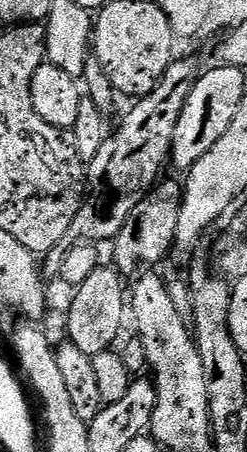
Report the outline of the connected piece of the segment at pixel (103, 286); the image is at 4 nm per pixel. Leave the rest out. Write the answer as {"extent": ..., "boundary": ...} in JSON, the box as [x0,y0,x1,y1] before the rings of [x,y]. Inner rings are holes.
{"extent":[64,265,128,357],"boundary":[[[99,265],[76,288],[64,328],[65,334],[70,334],[67,335],[69,342],[76,349],[93,357],[111,350],[119,342],[118,330],[122,327],[122,318],[128,315],[128,295],[124,287],[122,291],[122,282],[123,276],[113,266]]]}

